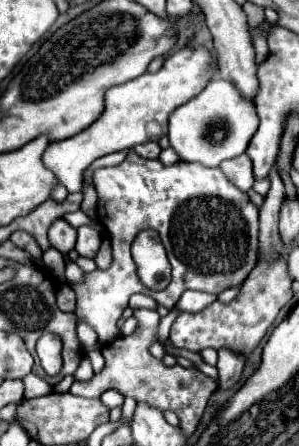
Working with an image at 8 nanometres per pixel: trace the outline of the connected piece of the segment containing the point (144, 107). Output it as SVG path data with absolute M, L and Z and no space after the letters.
M187 46L173 52L163 62L159 72L145 72L125 84L109 88L105 92L105 108L101 116L79 134L51 144L41 156L43 164L69 192L79 192L83 188L83 170L93 160L111 152L129 150L149 140L157 142L161 136L165 136L169 114L193 96L197 96L197 92L201 92L205 84L215 76L215 70L217 66L213 54L203 46Z

